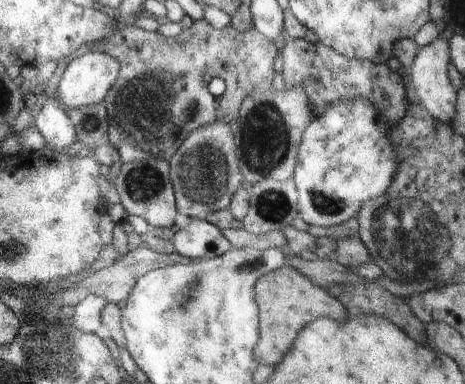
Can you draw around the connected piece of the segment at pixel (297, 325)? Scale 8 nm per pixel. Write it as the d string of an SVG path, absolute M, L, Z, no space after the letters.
M285 264L281 268L260 276L255 286L255 302L259 306L258 321L261 328L261 338L253 350L255 360L259 364L275 366L283 360L285 352L297 338L297 330L307 326L317 316L329 316L333 320L345 320L347 310L326 289L314 285L299 271Z

